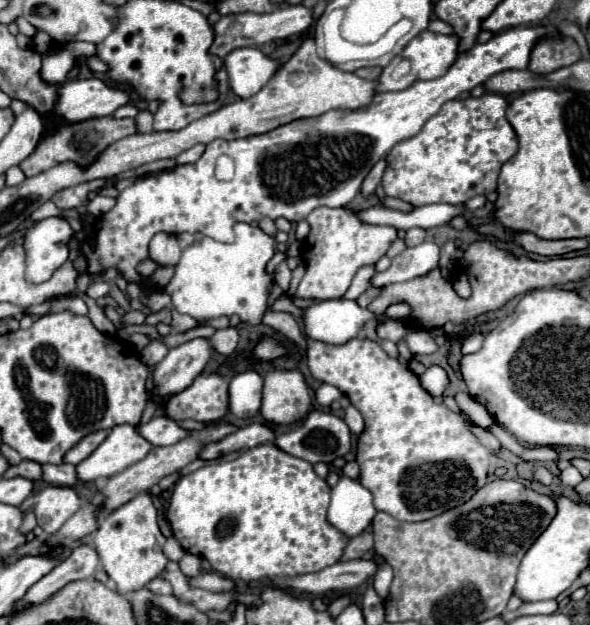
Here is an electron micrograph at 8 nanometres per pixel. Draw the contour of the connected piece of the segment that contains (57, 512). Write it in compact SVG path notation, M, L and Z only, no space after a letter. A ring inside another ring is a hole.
M47 485L37 497L37 523L45 533L51 535L53 531L61 529L65 519L69 519L69 515L73 515L77 507L81 507L81 499L77 497L73 487Z

